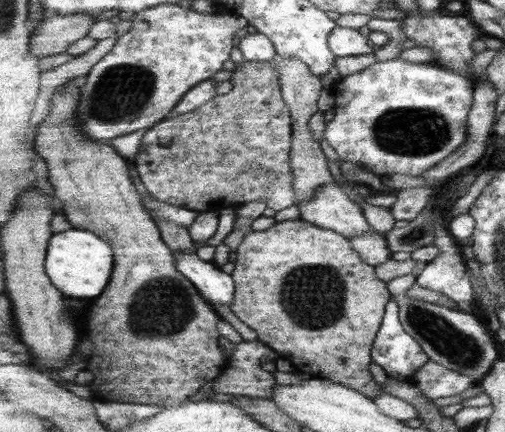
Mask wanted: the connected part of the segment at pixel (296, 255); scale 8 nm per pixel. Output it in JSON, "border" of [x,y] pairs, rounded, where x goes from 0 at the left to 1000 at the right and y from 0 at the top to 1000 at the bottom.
{"border":[[[592,505],[588,509],[549,514],[531,532],[519,537],[499,537],[471,572],[467,588],[471,588],[473,600],[461,641],[469,655],[469,676],[457,713],[483,750],[489,750],[495,759],[509,766],[513,787],[523,789],[529,799],[539,803],[554,826],[572,833],[576,843],[582,845],[582,852],[594,861],[612,863],[622,875],[636,873],[638,877],[653,877],[669,889],[691,891],[693,898],[709,900],[745,928],[747,921],[758,912],[758,898],[735,854],[737,840],[743,838],[739,831],[741,794],[749,782],[749,771],[754,766],[766,725],[768,701],[772,701],[780,688],[772,674],[770,657],[750,641],[747,618],[735,613],[715,590],[715,583],[707,581],[699,553],[661,532],[634,528],[634,523],[626,523]]]}

